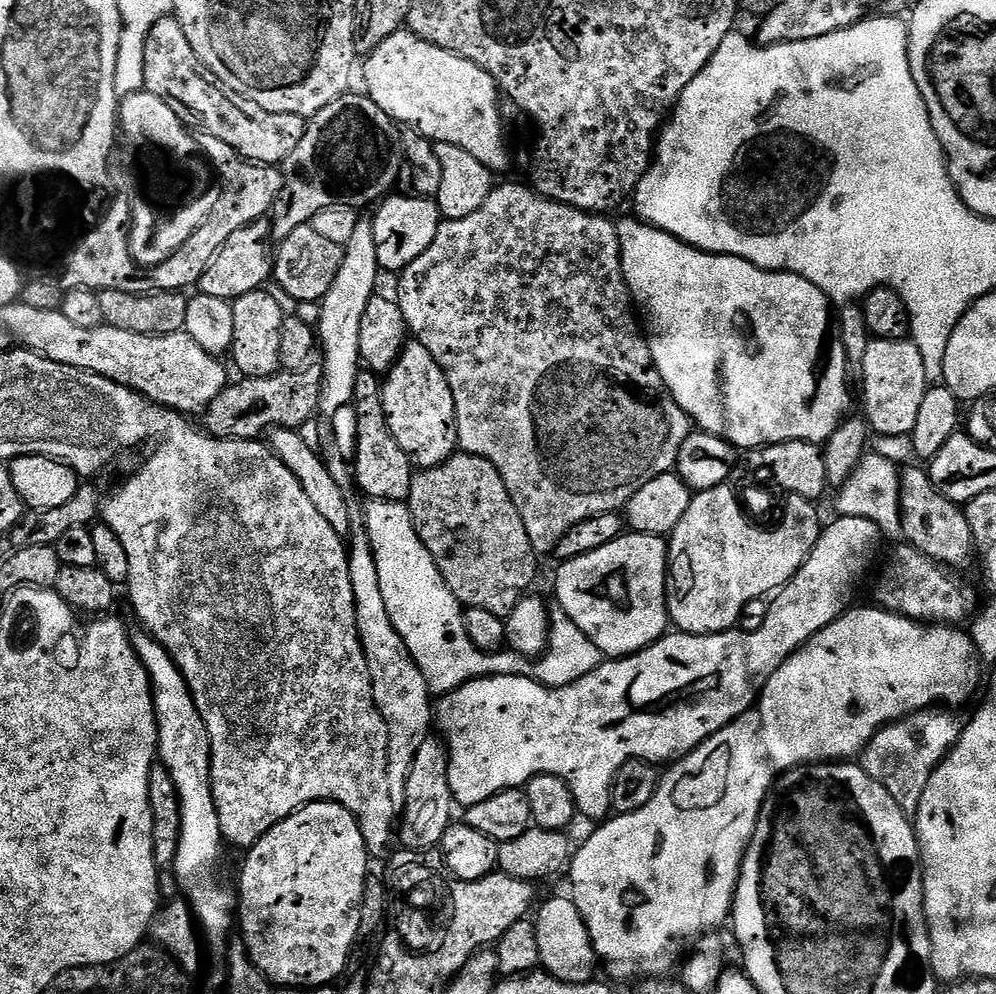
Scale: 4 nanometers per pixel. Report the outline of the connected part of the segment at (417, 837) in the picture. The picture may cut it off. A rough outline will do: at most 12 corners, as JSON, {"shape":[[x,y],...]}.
{"shape":[[429,734],[408,779],[398,840],[435,849],[453,823],[448,746]]}

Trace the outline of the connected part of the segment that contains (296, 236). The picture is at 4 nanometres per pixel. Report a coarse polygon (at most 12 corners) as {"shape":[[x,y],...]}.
{"shape":[[311,224],[279,241],[274,284],[292,302],[319,302],[344,261]]}

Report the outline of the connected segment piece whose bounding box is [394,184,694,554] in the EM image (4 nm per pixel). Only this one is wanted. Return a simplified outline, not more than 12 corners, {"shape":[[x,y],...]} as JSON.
{"shape":[[528,186],[399,273],[537,554],[673,471],[616,224]]}

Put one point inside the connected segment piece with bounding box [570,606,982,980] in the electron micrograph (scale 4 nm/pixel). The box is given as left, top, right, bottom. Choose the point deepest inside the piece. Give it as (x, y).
(648, 885)

